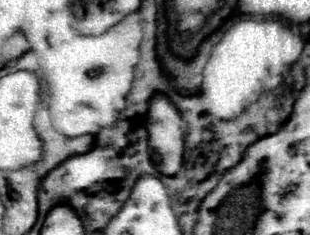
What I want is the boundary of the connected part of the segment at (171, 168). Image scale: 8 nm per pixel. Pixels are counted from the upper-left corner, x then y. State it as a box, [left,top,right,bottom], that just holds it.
[148,93,186,175]

